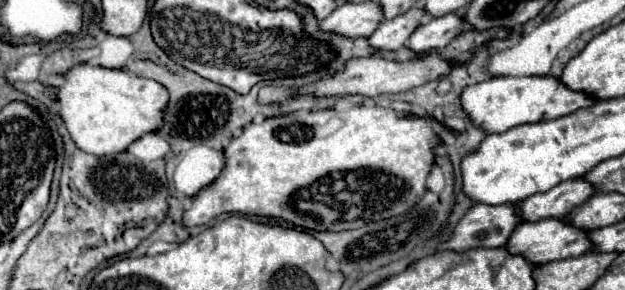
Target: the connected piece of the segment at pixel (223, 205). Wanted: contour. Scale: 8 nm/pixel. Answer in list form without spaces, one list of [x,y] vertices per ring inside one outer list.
[[[352,106],[348,110],[316,110],[316,112],[308,112],[308,110],[300,110],[300,112],[292,112],[286,116],[278,116],[278,118],[268,118],[262,124],[248,124],[244,126],[242,134],[236,136],[226,148],[224,148],[224,170],[222,174],[206,188],[202,188],[190,202],[190,206],[184,210],[182,214],[182,224],[184,226],[198,226],[198,224],[206,224],[212,218],[220,216],[220,214],[230,214],[230,212],[240,212],[246,216],[260,216],[260,218],[278,218],[278,220],[286,220],[296,228],[302,230],[310,230],[310,232],[344,232],[344,230],[354,230],[354,228],[362,228],[370,222],[378,222],[378,220],[386,220],[392,216],[400,216],[406,214],[426,192],[426,176],[430,174],[432,166],[434,166],[434,146],[440,144],[440,136],[434,134],[434,130],[430,128],[430,124],[424,118],[418,116],[402,116],[396,114],[390,108],[382,108],[382,106]]]

